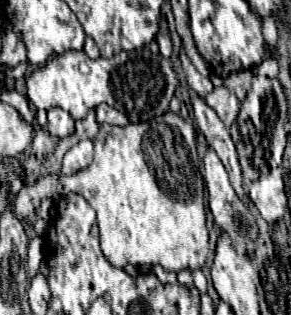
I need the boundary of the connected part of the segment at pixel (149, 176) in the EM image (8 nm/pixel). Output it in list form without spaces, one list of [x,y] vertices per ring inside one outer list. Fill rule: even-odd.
[[[170,114],[170,124],[160,126],[156,122],[138,122],[128,126],[100,124],[100,132],[94,138],[94,162],[72,176],[60,176],[60,194],[80,194],[96,210],[100,226],[100,246],[110,264],[122,268],[124,264],[162,264],[170,272],[184,268],[198,270],[208,260],[208,230],[204,210],[204,184],[200,174],[200,160],[196,152],[196,134],[192,138],[182,132],[184,118]]]

